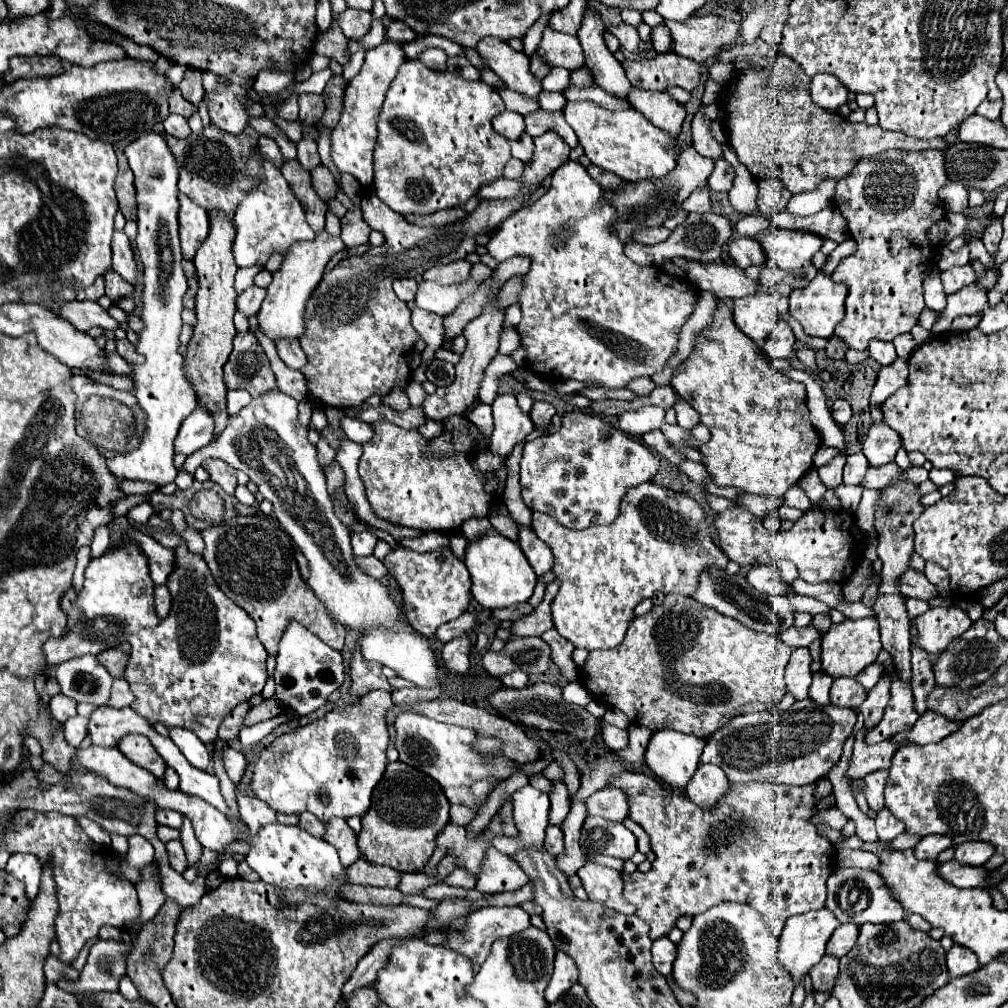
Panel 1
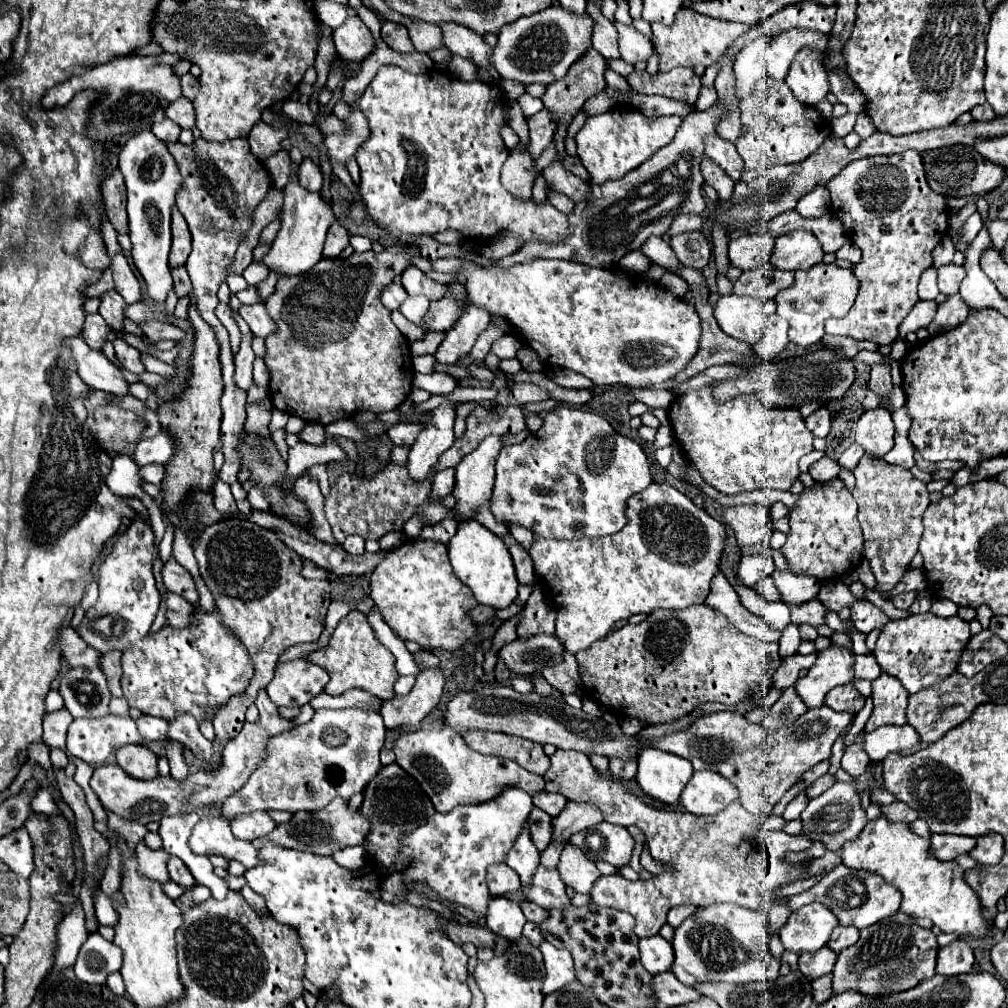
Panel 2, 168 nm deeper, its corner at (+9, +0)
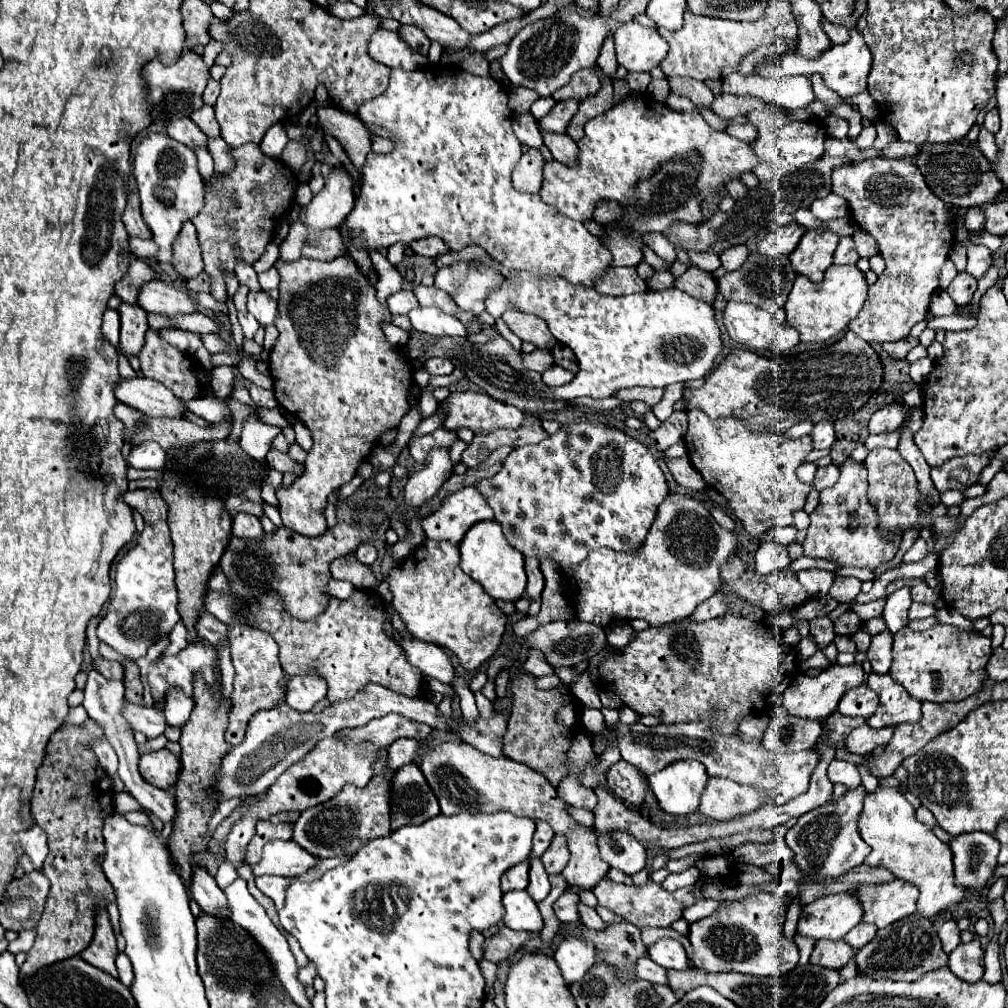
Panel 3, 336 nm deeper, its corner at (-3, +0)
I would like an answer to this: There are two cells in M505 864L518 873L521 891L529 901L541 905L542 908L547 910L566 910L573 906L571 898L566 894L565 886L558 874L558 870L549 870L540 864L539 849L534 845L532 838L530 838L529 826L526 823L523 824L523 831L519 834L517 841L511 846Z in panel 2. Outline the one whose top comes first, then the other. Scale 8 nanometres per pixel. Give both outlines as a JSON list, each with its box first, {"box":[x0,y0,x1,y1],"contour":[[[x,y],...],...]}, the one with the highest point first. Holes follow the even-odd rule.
[{"box":[505,823,540,889],"contour":[[[524,823],[523,831],[517,841],[511,846],[505,864],[518,873],[521,889],[531,886],[531,878],[540,864],[540,852],[530,838],[529,826]]]},{"box":[521,865,573,910],"contour":[[[539,865],[531,878],[531,886],[521,891],[529,901],[547,910],[566,910],[573,906],[557,869],[549,870]]]}]

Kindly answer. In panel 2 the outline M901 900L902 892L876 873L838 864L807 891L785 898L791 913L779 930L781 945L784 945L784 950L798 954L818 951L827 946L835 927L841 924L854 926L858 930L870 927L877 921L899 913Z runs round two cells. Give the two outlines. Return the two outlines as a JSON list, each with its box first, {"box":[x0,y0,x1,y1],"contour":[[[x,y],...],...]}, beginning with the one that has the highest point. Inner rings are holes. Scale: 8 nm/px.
[{"box":[785,864,902,930],"contour":[[[838,864],[838,867],[825,874],[816,885],[807,891],[785,898],[785,904],[793,912],[798,911],[804,905],[818,902],[830,909],[838,917],[840,924],[854,926],[855,929],[861,930],[899,913],[901,900],[902,892],[894,885],[886,883],[885,879],[876,873],[862,869],[850,869],[844,864]]]},{"box":[779,902,840,953],"contour":[[[818,902],[804,905],[790,913],[786,924],[779,930],[784,950],[794,953],[814,952],[827,946],[840,921],[830,909]]]}]

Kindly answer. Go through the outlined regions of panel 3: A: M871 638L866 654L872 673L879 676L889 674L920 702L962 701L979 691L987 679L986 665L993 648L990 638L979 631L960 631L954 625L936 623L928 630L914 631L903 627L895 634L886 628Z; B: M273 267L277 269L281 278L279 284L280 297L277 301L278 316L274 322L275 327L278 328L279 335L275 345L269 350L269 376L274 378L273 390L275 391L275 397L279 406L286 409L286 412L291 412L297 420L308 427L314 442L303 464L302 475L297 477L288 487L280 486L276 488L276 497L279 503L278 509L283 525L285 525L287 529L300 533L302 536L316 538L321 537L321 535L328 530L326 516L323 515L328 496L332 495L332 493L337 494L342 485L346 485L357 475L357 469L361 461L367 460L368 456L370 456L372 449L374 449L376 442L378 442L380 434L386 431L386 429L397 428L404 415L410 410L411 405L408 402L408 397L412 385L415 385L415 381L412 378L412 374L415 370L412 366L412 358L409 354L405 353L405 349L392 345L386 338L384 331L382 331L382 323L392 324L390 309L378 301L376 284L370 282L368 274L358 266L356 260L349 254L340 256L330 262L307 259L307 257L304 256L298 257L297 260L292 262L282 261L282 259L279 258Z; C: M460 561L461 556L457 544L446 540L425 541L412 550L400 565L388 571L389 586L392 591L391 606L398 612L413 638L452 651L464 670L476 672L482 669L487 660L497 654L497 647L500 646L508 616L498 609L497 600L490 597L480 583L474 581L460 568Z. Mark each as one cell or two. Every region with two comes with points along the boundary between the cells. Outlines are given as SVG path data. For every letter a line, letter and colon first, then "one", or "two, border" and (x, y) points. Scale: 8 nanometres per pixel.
A: two, border (893, 634), (890, 654), (889, 673)
B: one
C: one

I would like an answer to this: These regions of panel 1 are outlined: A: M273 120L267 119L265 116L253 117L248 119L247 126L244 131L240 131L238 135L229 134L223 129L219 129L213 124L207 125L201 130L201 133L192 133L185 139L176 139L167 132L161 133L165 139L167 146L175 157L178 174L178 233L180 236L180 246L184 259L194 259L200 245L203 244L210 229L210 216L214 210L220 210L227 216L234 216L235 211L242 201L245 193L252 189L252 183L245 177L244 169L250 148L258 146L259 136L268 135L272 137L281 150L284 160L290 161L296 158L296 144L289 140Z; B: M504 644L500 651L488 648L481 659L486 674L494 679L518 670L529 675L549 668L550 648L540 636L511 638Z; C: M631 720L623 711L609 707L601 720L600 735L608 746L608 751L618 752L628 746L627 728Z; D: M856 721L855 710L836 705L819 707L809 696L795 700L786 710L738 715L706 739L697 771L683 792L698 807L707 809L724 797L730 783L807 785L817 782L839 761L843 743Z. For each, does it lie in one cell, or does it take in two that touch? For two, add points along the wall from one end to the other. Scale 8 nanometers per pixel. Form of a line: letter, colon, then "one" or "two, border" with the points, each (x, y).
A: two, border (180, 193), (186, 194), (197, 204), (200, 204), (210, 215)
B: one
C: two, border (603, 719), (615, 725), (626, 730)
D: two, border (700, 762), (707, 762), (718, 766), (730, 782)

